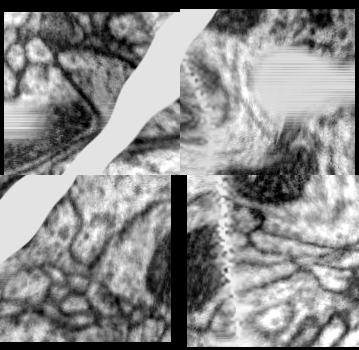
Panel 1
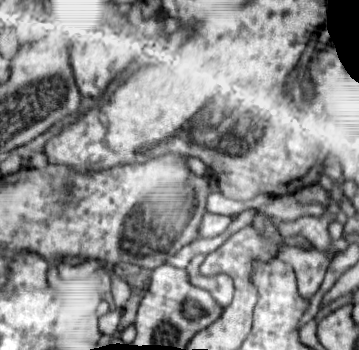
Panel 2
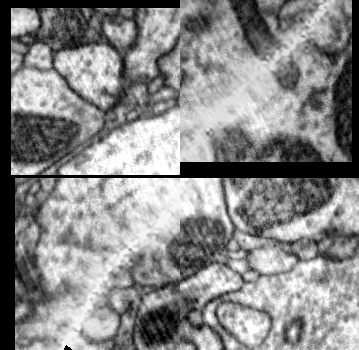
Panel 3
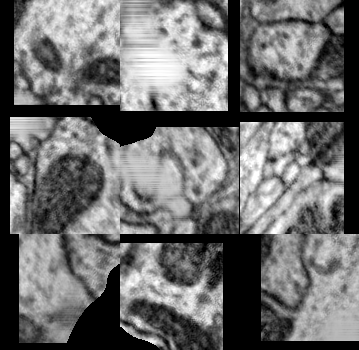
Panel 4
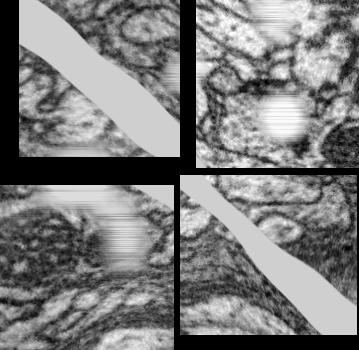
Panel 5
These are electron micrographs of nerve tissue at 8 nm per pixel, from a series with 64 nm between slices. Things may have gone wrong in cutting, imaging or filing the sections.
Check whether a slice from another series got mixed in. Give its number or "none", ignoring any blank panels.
5

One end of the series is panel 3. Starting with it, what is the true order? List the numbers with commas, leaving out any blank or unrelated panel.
3, 4, 1, 2

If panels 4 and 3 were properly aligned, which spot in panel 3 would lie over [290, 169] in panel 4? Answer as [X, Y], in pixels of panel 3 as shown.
[248, 254]

